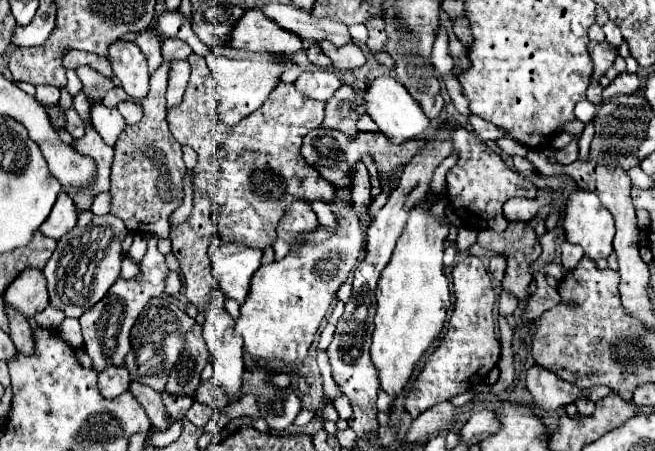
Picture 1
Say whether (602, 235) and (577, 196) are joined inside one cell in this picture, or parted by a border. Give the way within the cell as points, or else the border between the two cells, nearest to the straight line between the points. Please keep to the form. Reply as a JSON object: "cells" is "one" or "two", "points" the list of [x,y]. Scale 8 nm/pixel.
{"cells":"one","points":[[588,205]]}

